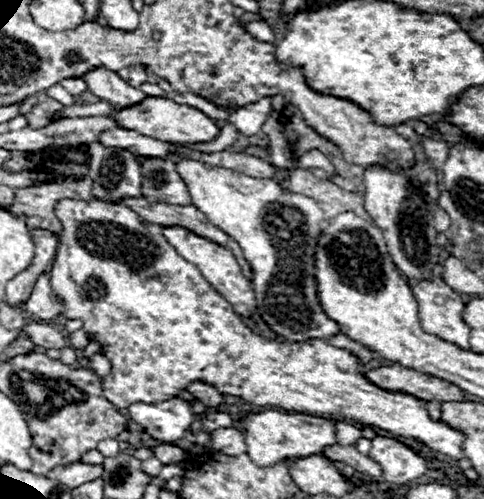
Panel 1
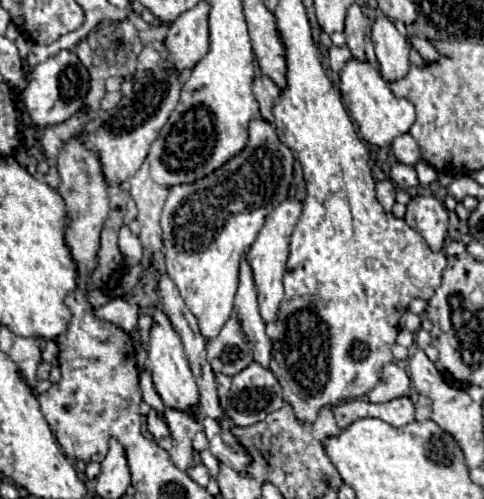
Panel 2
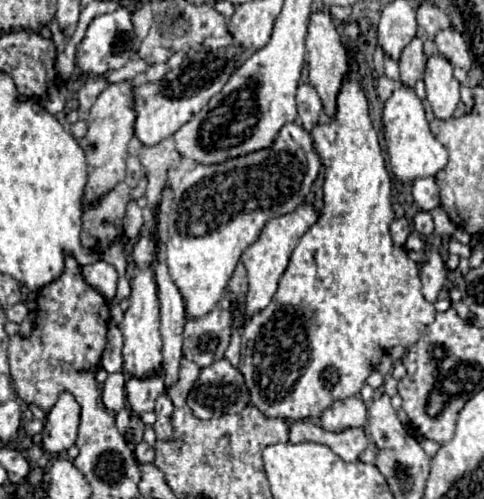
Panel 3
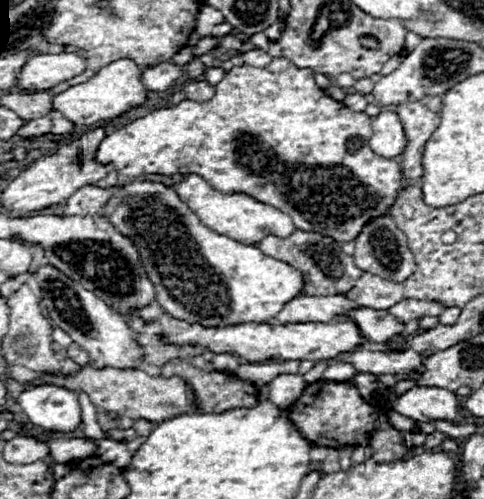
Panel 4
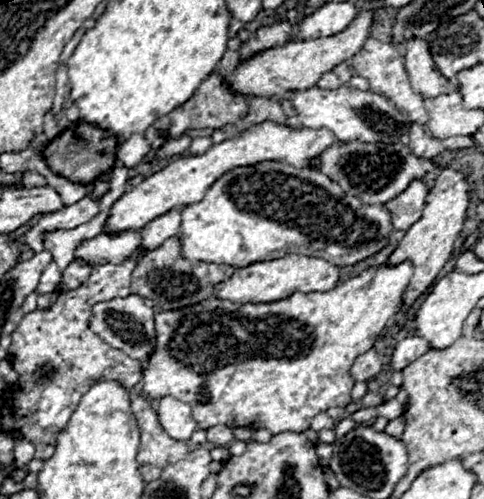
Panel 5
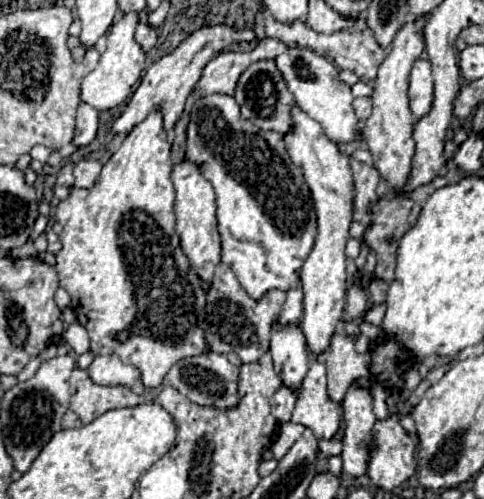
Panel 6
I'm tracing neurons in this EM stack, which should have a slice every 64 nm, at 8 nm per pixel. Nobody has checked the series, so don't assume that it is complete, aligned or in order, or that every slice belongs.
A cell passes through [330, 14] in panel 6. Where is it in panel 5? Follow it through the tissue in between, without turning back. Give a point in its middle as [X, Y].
[423, 78]

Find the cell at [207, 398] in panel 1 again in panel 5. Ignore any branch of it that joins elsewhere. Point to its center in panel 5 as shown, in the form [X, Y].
[367, 365]

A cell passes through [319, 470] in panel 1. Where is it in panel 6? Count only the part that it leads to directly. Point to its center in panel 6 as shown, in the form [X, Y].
[97, 0]

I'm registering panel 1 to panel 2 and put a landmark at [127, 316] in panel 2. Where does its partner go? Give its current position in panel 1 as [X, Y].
[250, 117]

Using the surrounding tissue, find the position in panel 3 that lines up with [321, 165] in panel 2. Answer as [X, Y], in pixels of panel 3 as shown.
[341, 189]

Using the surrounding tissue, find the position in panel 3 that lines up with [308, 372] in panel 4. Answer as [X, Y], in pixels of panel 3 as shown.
[112, 301]

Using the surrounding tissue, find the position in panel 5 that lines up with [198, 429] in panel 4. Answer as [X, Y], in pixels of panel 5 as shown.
[189, 72]

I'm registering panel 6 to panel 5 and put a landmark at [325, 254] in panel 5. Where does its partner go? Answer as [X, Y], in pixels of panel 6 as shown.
[206, 174]

